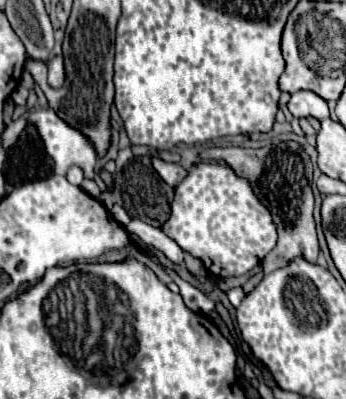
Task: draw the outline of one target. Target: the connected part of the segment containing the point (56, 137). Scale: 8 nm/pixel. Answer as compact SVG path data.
M52 108L32 112L30 122L36 124L46 152L54 160L56 174L66 174L66 170L76 164L84 170L86 178L94 178L96 152L88 136L58 118Z

